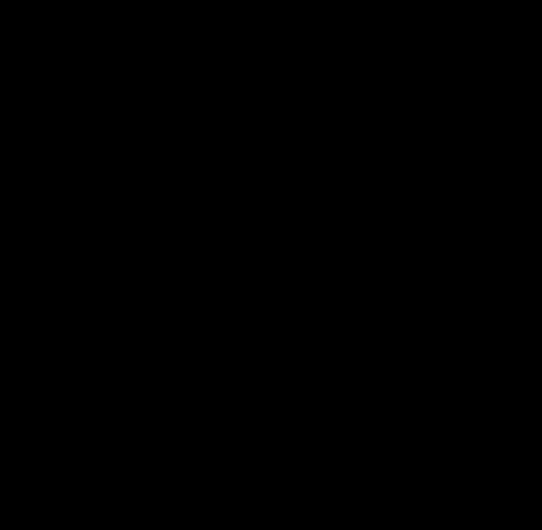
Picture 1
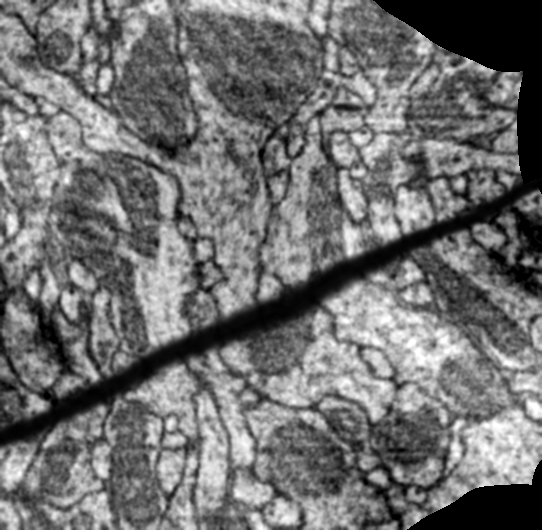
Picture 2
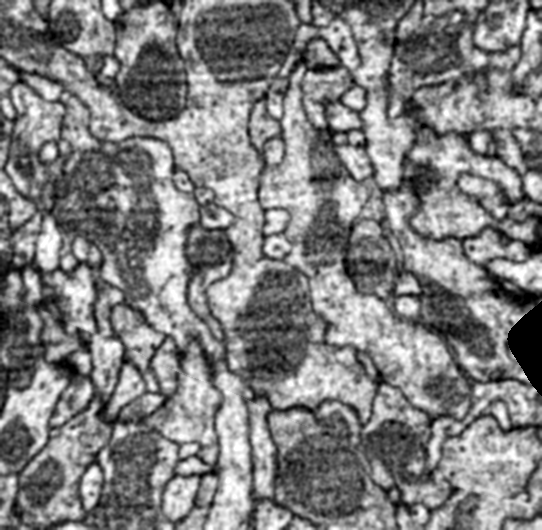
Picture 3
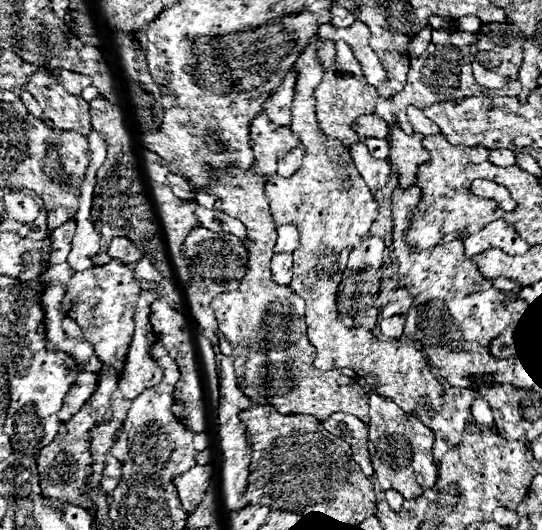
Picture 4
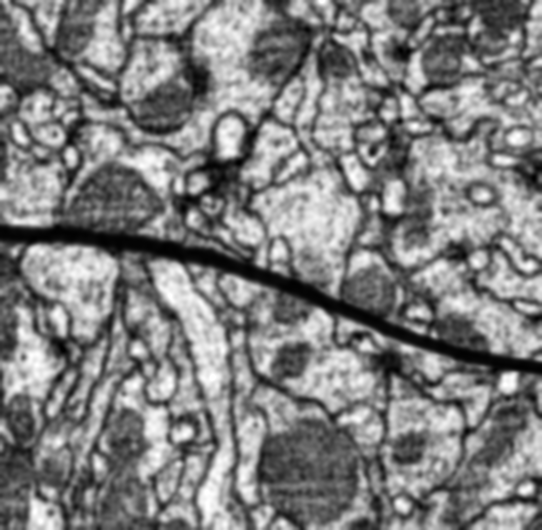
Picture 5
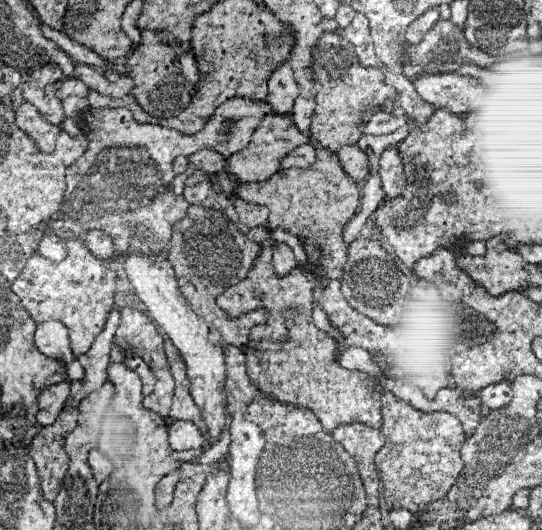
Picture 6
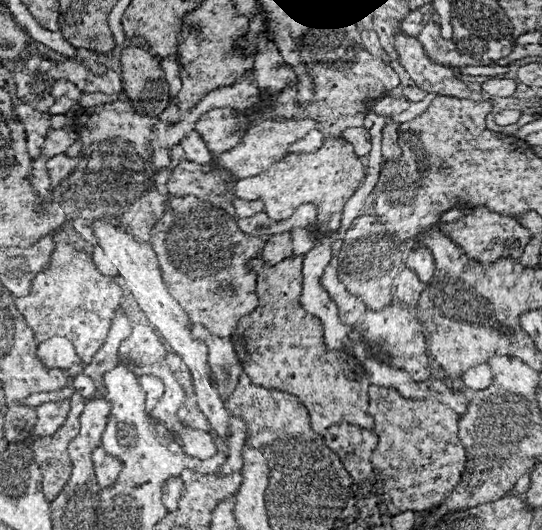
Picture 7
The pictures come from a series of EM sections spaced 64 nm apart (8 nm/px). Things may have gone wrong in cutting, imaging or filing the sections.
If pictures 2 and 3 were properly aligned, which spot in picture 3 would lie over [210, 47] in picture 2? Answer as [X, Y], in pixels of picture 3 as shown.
[206, 37]

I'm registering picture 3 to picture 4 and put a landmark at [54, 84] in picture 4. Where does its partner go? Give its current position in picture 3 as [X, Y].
[35, 87]

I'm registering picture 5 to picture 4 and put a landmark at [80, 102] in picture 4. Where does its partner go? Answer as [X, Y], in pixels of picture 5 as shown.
[61, 128]

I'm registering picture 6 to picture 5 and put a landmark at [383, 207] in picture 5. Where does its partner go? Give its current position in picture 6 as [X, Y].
[385, 197]

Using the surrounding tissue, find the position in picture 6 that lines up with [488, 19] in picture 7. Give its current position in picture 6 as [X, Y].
[503, 9]

